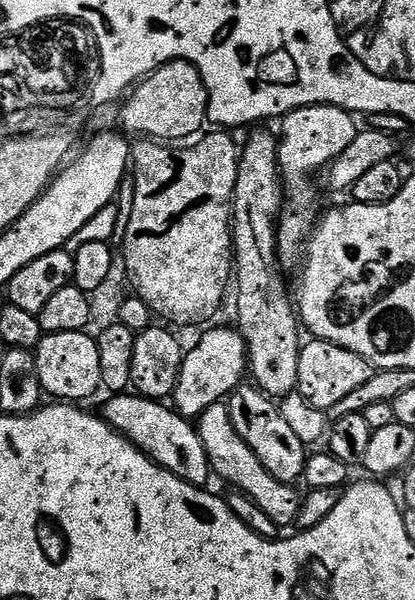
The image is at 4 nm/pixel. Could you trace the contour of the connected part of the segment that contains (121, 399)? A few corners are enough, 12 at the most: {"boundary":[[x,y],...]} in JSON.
{"boundary":[[117,393],[103,418],[185,483],[210,486],[201,432],[180,411]]}

